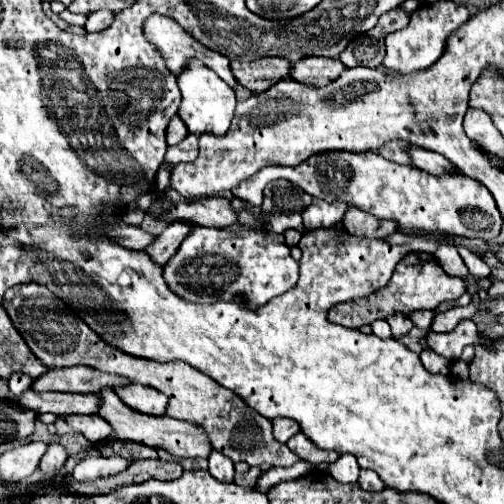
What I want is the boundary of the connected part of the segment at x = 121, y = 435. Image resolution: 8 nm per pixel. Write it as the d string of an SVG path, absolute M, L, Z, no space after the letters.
M105 388L105 392L101 392L101 398L103 398L103 404L101 404L99 416L109 420L109 424L113 426L115 438L119 440L131 440L131 442L139 442L151 448L163 448L173 456L185 456L185 458L197 458L197 456L207 458L213 450L205 430L191 422L175 420L169 416L141 416L139 412L125 408L125 404L121 404L119 396L111 388Z

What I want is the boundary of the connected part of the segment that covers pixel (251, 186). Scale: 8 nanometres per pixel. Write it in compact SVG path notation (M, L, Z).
M329 150L313 154L295 168L267 166L237 184L231 192L249 200L251 204L261 206L265 186L271 180L279 178L285 178L299 188L305 188L305 192L309 192L313 198L323 198L329 202L345 200L349 206L357 206L377 218L393 218L399 222L399 228L437 228L455 236L483 238L489 242L499 234L503 224L491 192L481 182L461 172L433 176L409 164L389 162L377 152L351 154Z

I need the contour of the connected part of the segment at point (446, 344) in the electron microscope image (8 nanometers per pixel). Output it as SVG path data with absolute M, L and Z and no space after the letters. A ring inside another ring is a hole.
M461 320L451 332L439 334L429 332L427 346L447 360L459 360L465 346L483 346L491 350L493 338L483 336L471 320Z

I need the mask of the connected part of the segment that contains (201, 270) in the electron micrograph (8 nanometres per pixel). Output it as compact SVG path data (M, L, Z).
M195 226L181 242L177 254L163 266L163 276L169 290L187 302L215 304L219 300L235 300L237 296L243 298L249 310L257 310L297 284L299 262L287 254L281 234Z

